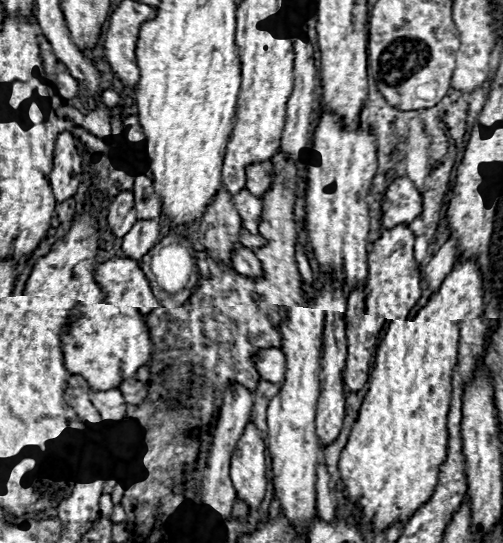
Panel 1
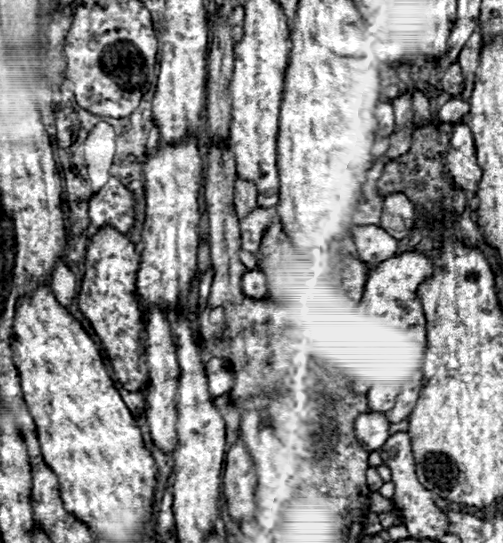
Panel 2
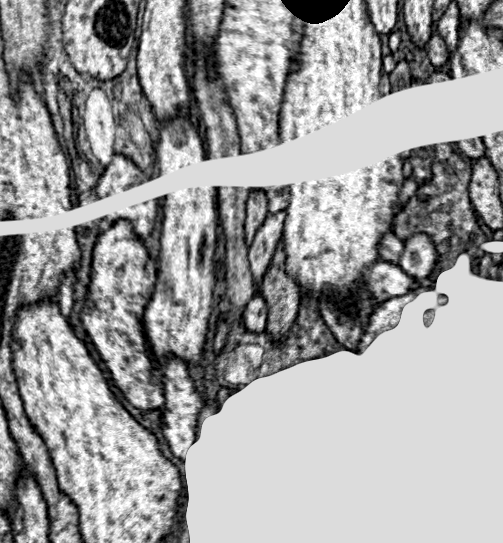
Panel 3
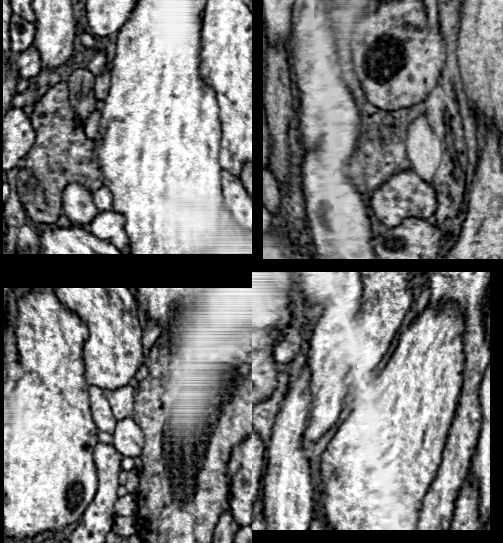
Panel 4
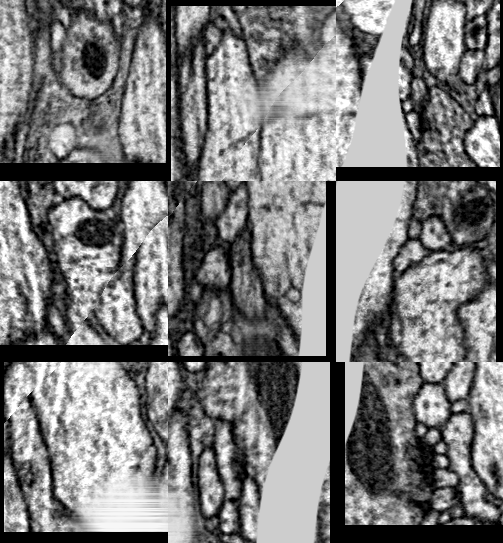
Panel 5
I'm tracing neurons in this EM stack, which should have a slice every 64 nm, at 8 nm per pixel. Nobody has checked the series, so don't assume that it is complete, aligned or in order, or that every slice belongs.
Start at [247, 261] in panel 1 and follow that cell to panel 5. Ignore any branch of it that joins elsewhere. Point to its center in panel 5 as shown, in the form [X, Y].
[217, 272]

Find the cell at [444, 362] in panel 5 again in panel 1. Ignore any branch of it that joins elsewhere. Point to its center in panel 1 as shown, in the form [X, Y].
[110, 407]

